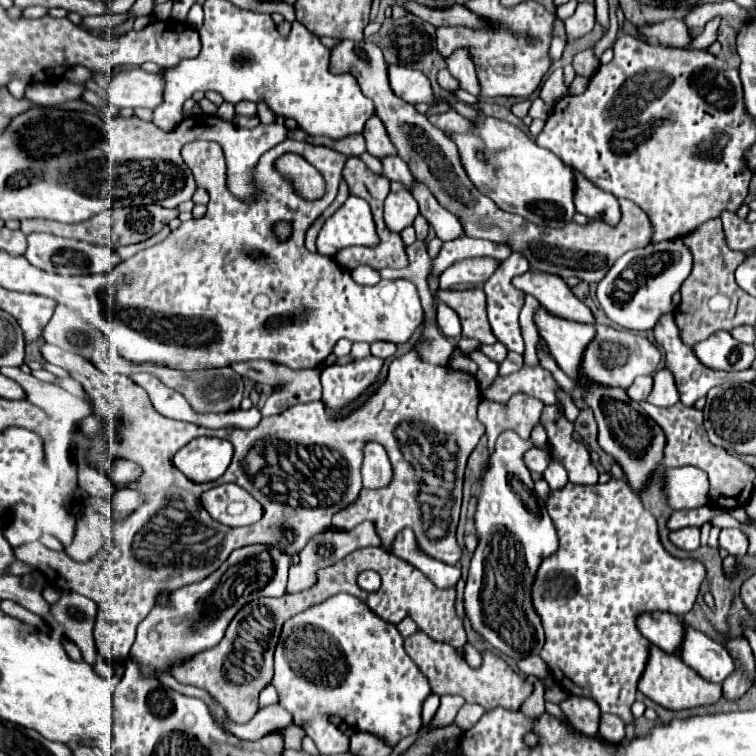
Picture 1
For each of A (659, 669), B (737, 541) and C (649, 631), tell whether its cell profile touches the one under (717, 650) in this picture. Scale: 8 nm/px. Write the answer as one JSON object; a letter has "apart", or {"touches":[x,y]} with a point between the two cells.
{"A":{"touches":[697,671]},"B":"apart","C":{"touches":[682,638]}}

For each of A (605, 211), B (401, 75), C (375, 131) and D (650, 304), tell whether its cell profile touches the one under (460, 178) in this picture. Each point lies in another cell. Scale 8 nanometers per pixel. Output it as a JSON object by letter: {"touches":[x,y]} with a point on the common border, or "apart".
{"A":{"touches":[606,222]},"B":{"touches":[392,90]},"C":{"touches":[388,133]},"D":{"touches":[621,256]}}

